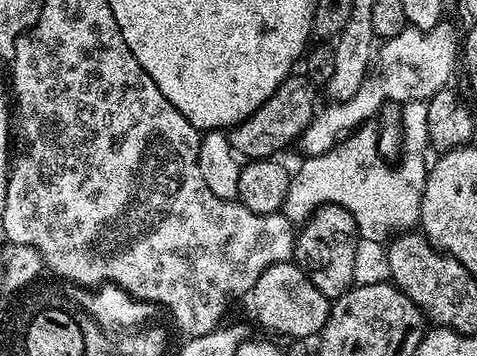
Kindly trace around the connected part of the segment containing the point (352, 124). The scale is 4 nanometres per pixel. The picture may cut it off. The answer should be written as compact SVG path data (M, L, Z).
M441 21L434 28L423 30L406 28L398 35L387 38L376 53L378 77L369 77L362 83L357 94L347 101L331 102L317 110L307 125L300 140L305 156L319 157L332 150L346 136L355 132L361 125L371 122L385 103L398 101L405 105L411 101L425 101L433 97L438 90L445 88L458 63L460 39L455 29Z

